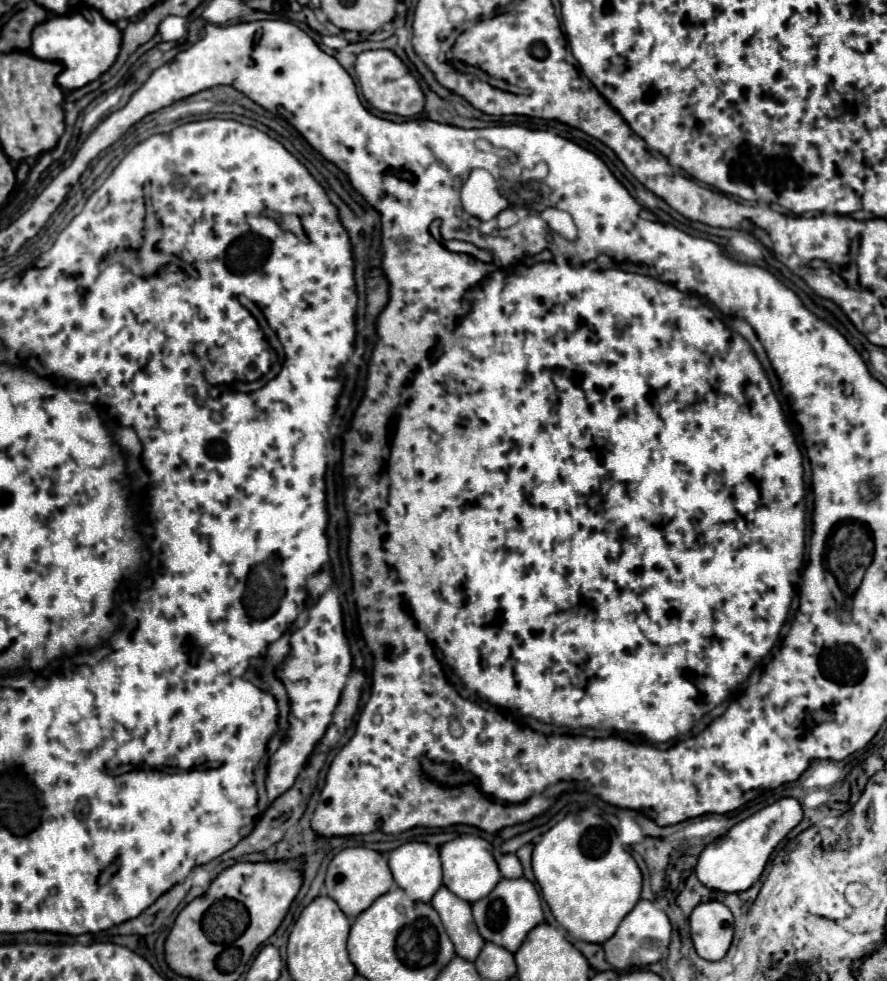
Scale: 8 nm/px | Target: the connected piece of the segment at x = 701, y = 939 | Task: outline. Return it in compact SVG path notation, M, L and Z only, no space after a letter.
M700 903L690 915L692 943L702 959L720 961L732 943L734 917L724 903Z

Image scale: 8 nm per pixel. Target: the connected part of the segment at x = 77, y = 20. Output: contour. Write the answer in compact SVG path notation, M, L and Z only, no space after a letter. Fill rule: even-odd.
M84 7L82 11L76 11L70 15L56 15L40 23L32 31L30 51L34 57L42 61L58 63L62 71L58 73L56 83L62 89L72 91L72 89L80 89L86 83L98 79L102 73L106 73L112 67L120 51L120 41L122 41L122 33L118 31L114 23L106 21L96 9Z

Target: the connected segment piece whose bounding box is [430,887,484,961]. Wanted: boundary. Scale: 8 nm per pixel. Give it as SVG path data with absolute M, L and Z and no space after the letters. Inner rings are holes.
M440 887L430 905L440 913L444 929L448 929L448 937L454 943L456 955L466 961L476 961L480 949L484 947L484 939L476 933L470 903L462 901L446 887Z

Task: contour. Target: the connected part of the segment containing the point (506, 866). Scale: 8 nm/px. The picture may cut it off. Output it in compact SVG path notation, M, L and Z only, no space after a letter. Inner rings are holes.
M502 855L498 859L498 867L502 877L522 877L522 865L516 855Z

